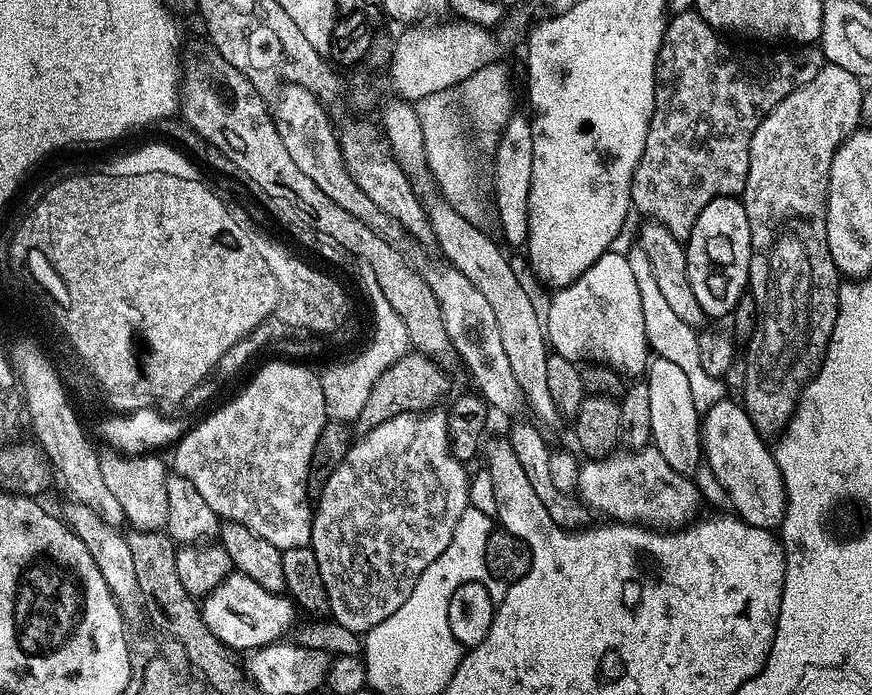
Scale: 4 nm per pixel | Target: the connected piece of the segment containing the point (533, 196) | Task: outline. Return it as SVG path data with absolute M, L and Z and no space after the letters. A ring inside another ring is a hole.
M529 192L528 194L528 264L532 272L552 290L570 286L602 254L613 247L616 235L624 228L628 220L630 205L633 203L634 192Z

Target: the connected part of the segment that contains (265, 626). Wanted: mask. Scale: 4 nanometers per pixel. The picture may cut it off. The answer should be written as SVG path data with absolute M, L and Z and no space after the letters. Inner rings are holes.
M233 571L217 586L214 595L203 601L204 620L213 634L233 650L264 648L277 643L278 632L292 620L292 604L286 597L258 586L254 578Z

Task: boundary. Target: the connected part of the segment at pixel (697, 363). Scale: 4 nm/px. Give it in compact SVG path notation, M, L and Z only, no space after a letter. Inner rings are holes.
M636 244L630 250L627 249L626 255L630 262L631 270L634 271L635 281L638 283L638 298L642 298L642 322L646 326L649 349L657 357L674 362L686 374L687 381L690 382L690 388L696 388L694 406L708 404L708 400L712 400L712 396L724 399L720 394L721 381L702 370L699 346L700 336L697 329L686 326L686 322L682 322L682 318L678 318L678 314L674 314L673 308L666 302L666 298L662 295L658 286L658 280L655 277L644 246Z

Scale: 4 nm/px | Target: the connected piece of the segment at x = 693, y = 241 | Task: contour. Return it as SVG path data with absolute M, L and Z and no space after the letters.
M715 196L705 206L694 230L686 242L688 256L688 280L698 306L702 306L705 317L724 316L736 308L736 303L749 287L750 270L750 222L746 218L743 199L735 196Z

